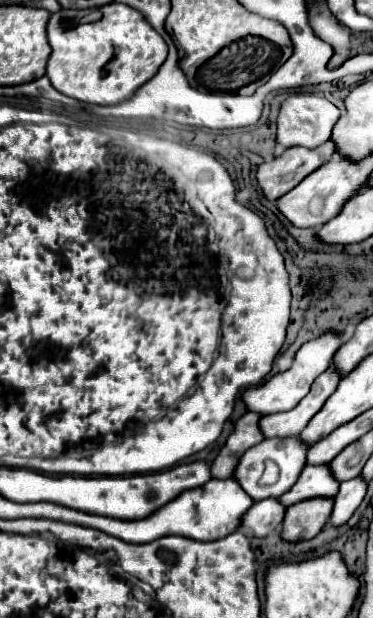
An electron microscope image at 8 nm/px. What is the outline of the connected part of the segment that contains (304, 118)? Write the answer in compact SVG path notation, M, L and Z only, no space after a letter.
M291 94L283 104L277 118L277 144L291 148L291 146L307 146L315 148L321 146L331 138L331 130L339 120L339 108L325 98L315 94Z

